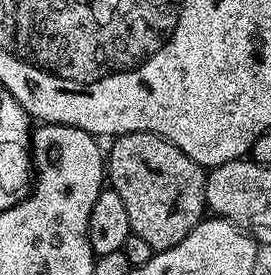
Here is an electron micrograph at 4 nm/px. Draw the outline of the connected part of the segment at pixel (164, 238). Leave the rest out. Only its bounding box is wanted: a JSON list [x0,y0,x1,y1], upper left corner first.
[106,132,206,252]

